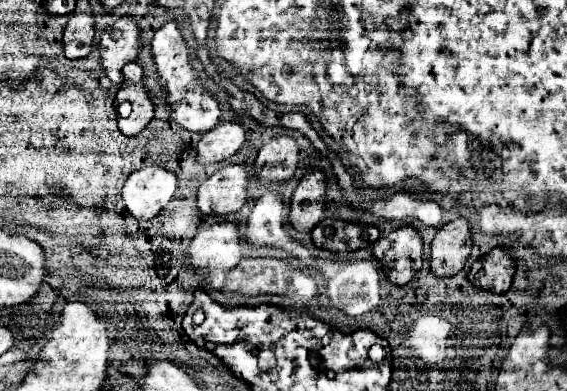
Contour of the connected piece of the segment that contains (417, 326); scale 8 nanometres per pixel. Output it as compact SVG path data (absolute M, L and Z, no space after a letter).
M419 317L411 327L407 327L409 335L405 339L405 347L413 349L413 357L421 359L422 370L441 367L445 363L445 351L451 339L451 323L441 317Z

